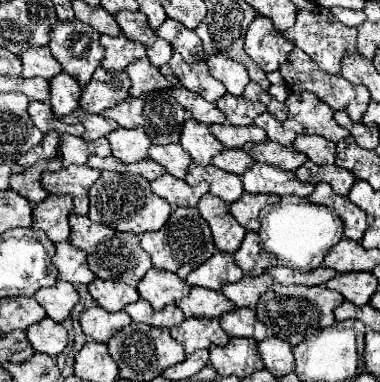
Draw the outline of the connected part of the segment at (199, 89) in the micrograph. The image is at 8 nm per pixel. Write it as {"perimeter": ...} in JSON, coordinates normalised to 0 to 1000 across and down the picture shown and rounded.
{"perimeter":[[[458,139],[453,154],[442,165],[432,165],[432,175],[421,175],[421,186],[432,196],[468,202],[479,228],[489,228],[495,238],[526,243],[553,270],[568,270],[595,243],[595,228],[553,196],[537,160],[495,170],[495,165],[484,165],[484,154],[468,139]]]}

